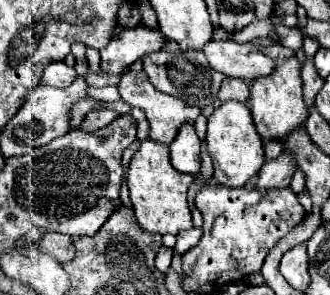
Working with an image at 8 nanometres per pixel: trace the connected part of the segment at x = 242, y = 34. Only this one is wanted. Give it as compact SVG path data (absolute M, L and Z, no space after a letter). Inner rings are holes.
M254 19L248 26L241 31L230 35L229 40L237 43L252 41L255 38L269 37L276 43L279 42L278 34L275 32L275 26L270 19Z

